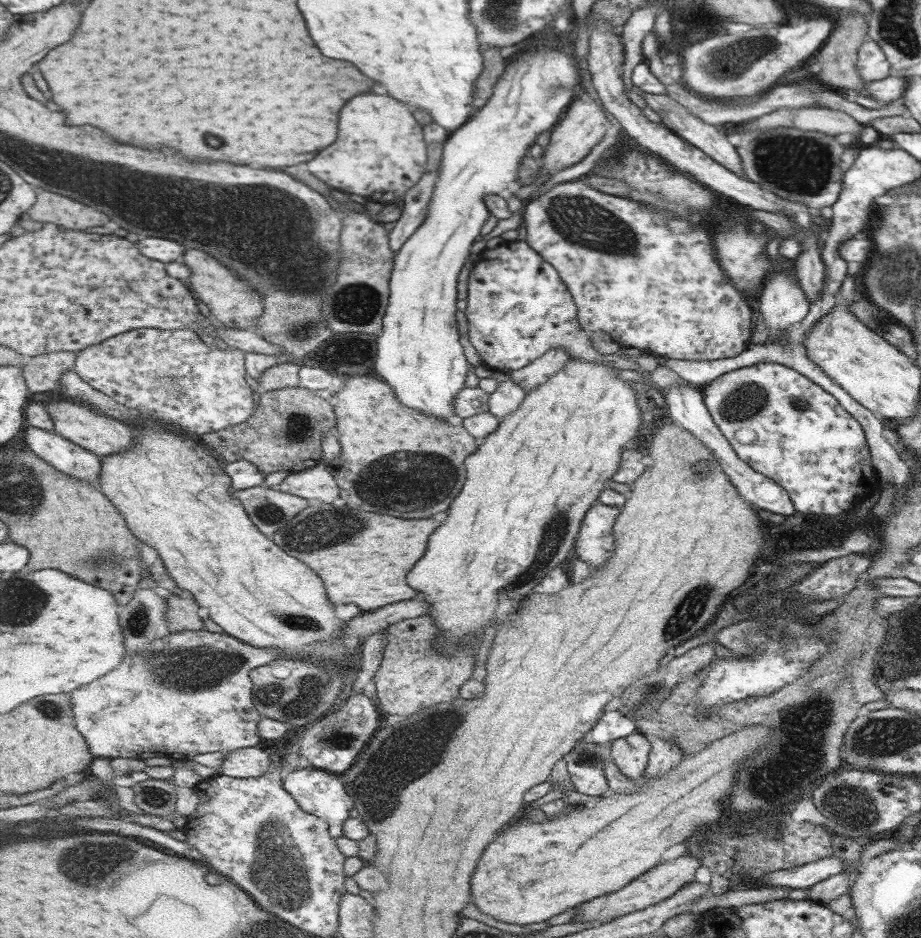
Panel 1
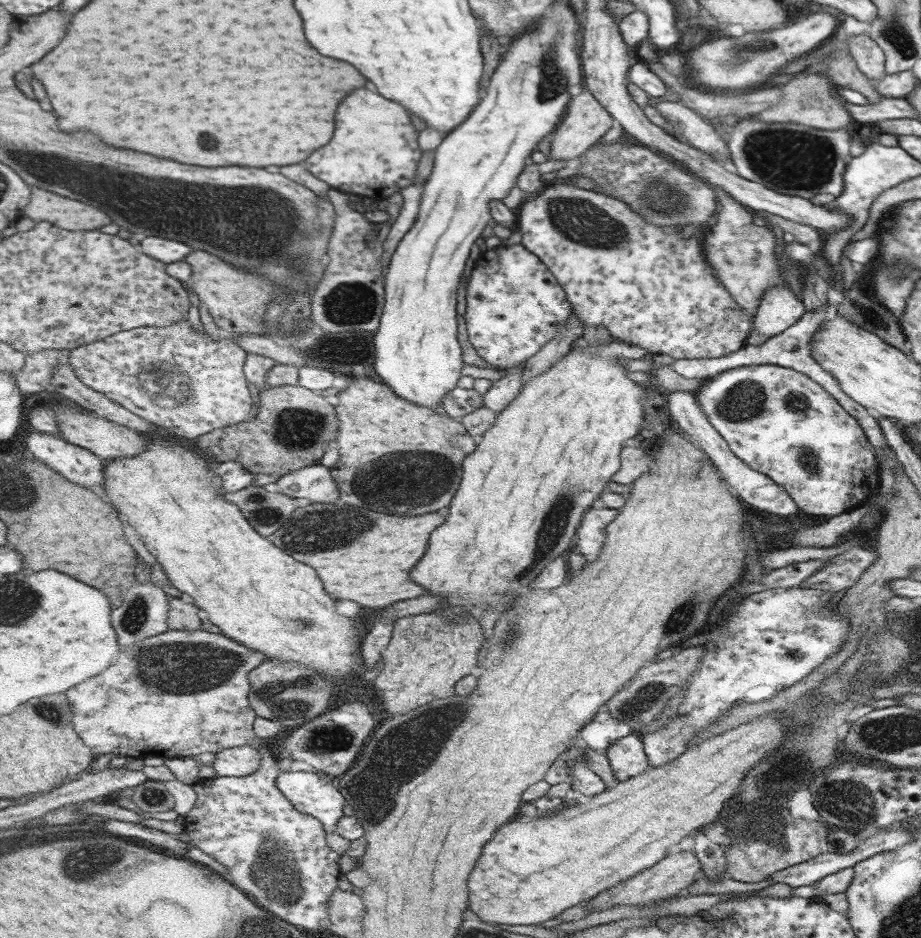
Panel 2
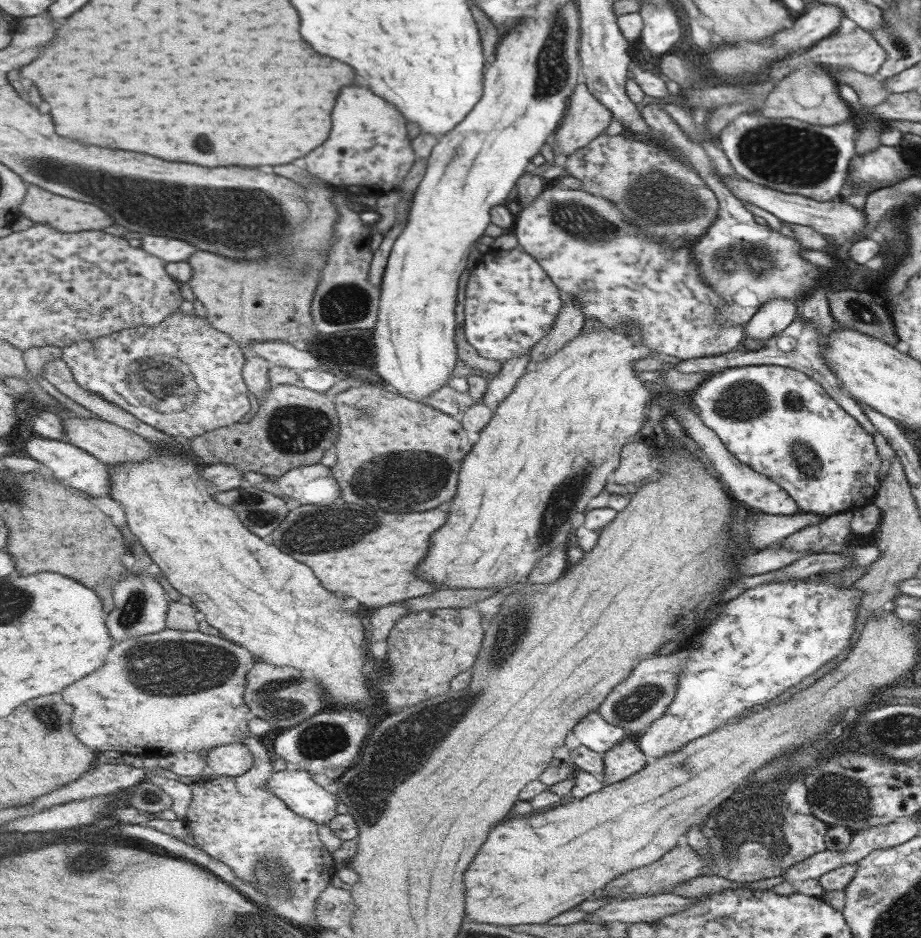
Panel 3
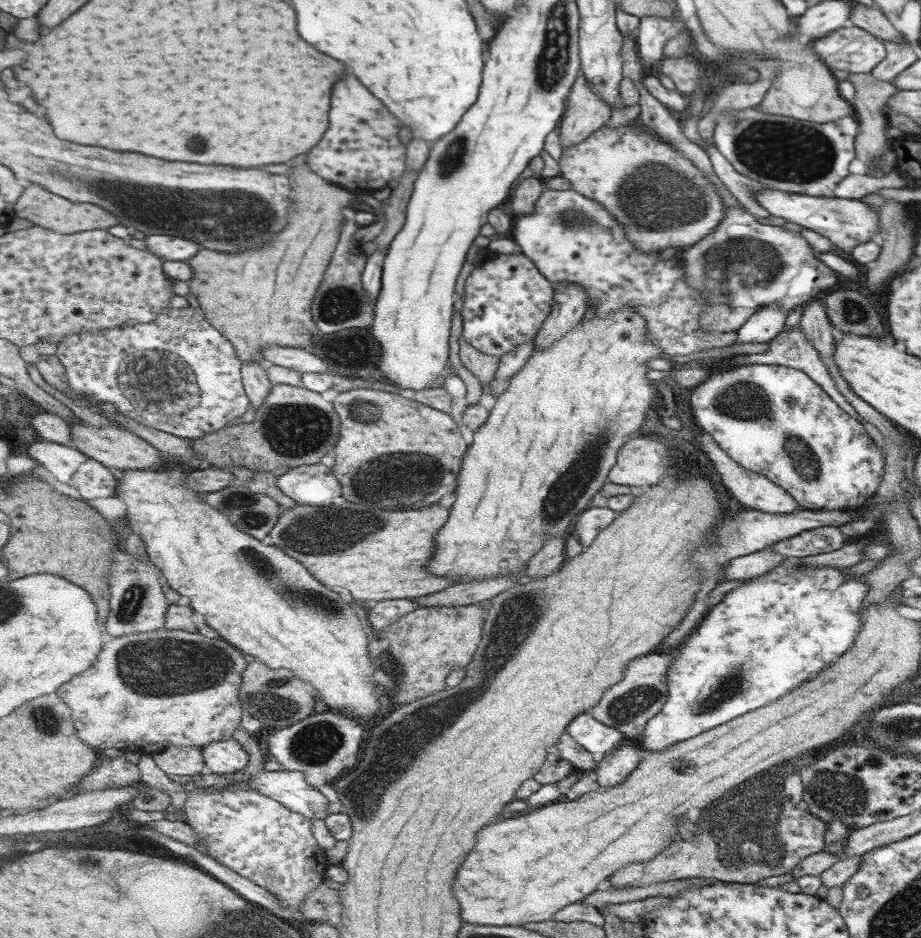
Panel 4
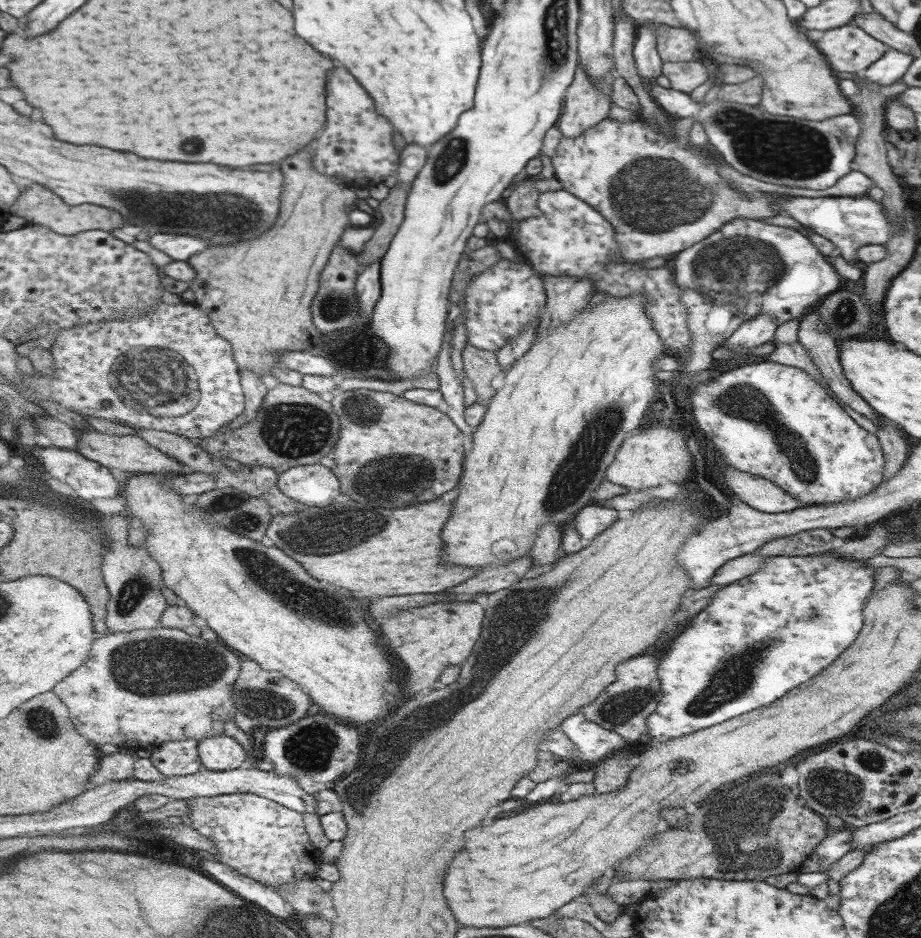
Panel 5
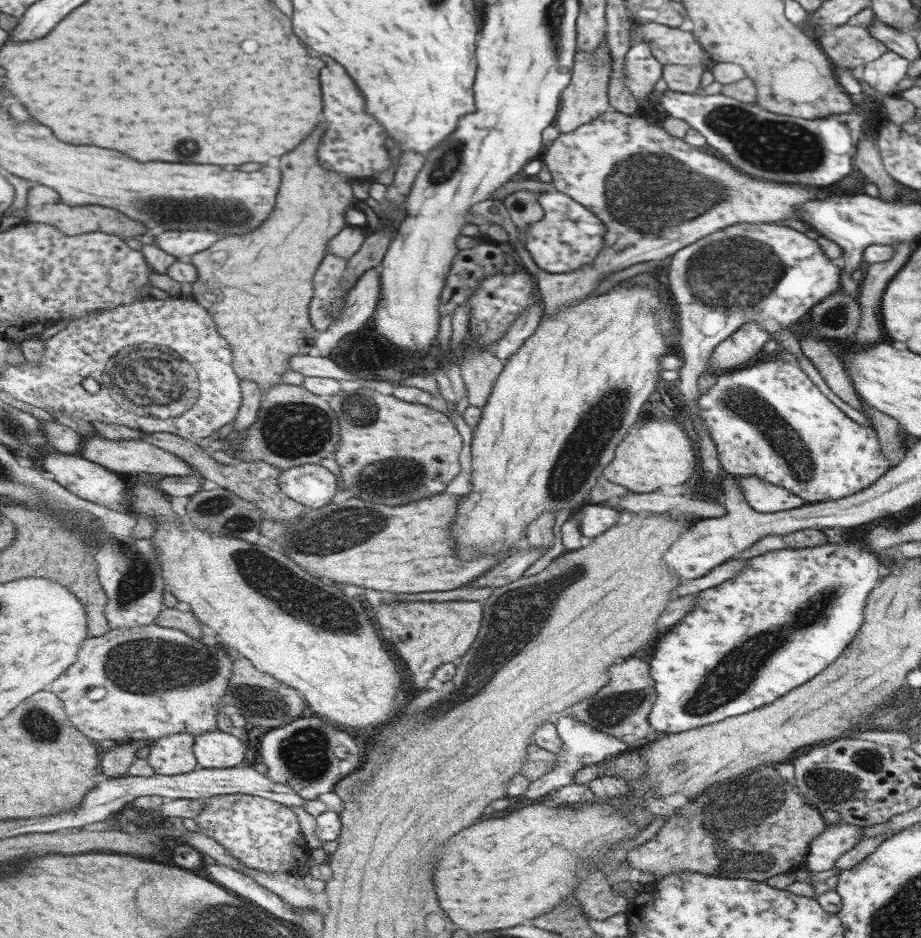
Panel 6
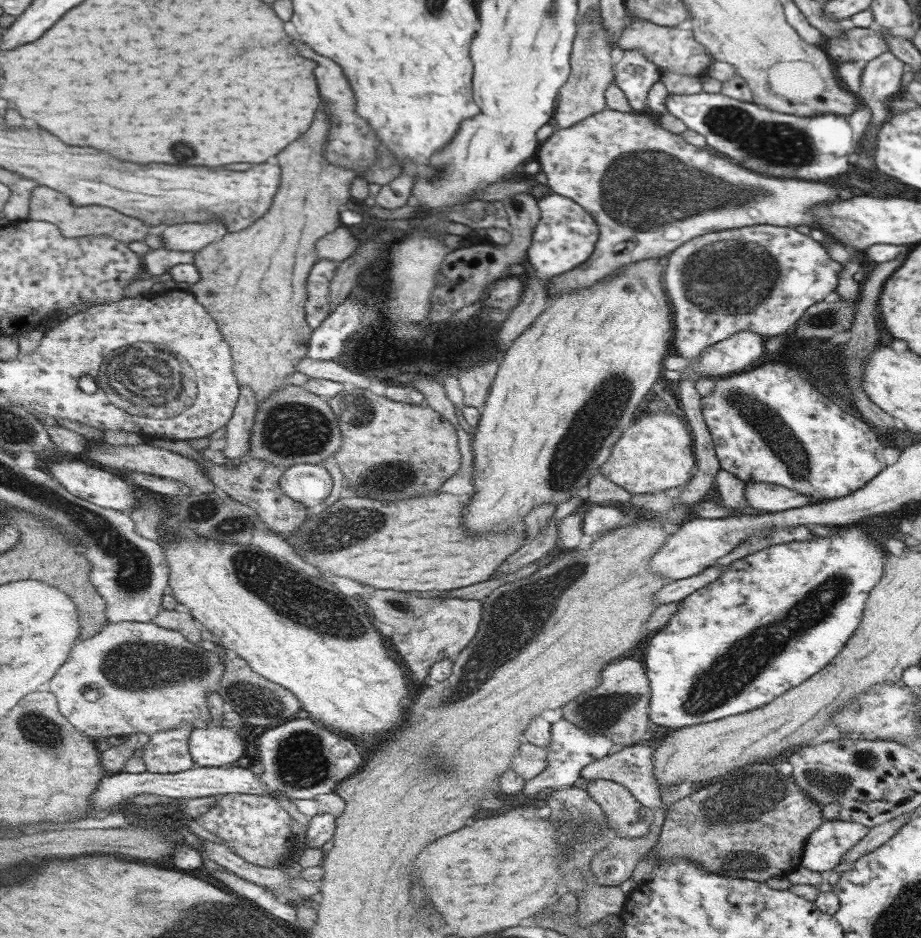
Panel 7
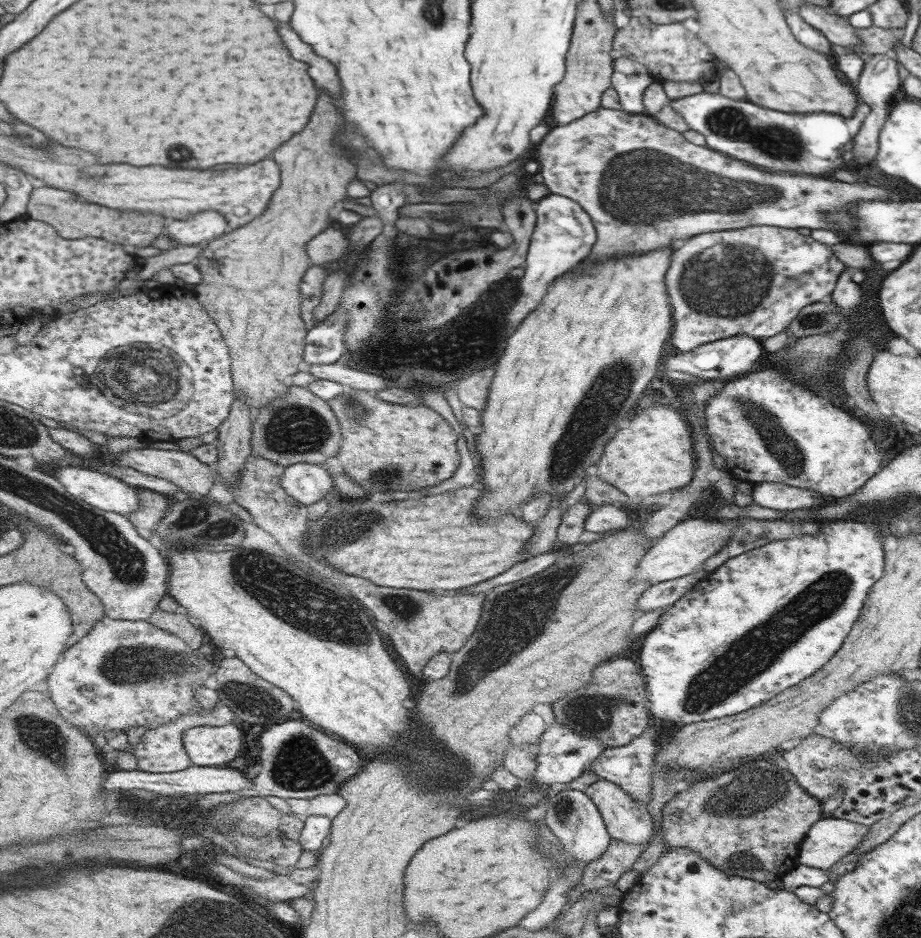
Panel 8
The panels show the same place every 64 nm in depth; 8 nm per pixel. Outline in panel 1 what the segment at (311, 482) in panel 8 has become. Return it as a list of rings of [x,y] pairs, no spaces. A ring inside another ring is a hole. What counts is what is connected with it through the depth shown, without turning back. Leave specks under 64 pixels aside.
[[[317,463],[290,474],[279,485],[281,491],[297,495],[311,502],[331,504],[341,497],[342,490],[329,466]]]

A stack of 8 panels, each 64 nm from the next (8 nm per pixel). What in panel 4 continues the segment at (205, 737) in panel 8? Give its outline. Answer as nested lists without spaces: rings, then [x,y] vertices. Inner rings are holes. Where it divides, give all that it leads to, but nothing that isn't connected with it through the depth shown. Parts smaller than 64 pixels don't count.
[[[237,740],[213,742],[203,748],[207,771],[217,774],[235,774],[249,764],[246,748]]]

